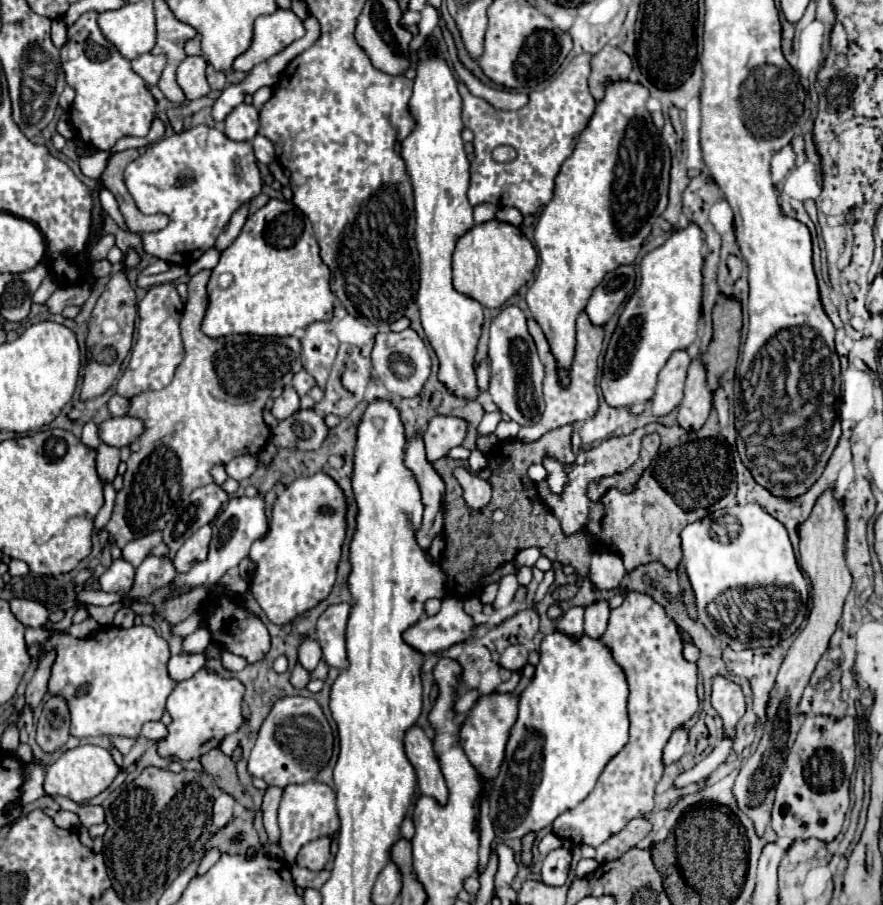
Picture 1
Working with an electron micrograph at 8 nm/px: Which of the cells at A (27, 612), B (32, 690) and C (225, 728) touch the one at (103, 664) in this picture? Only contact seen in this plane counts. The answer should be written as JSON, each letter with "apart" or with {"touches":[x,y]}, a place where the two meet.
{"A":{"touches":[35,627]},"B":{"touches":[50,667]},"C":{"touches":[169,695]}}

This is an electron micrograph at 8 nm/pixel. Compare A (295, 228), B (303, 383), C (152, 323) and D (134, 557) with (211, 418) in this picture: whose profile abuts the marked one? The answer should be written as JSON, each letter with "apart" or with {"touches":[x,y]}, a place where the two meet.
{"A":{"touches":[239,334]},"B":{"touches":[294,375]},"C":{"touches":[180,361]},"D":{"touches":[141,535]}}

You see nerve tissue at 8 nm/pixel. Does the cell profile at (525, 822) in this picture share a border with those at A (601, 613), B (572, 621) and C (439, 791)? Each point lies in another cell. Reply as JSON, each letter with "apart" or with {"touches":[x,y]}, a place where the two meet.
{"A":{"touches":[591,636]},"B":{"touches":[569,634]},"C":"apart"}

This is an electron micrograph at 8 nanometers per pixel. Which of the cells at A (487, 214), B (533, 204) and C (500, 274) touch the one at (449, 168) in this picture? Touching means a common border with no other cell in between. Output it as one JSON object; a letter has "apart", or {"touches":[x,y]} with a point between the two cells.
{"A":{"touches":[472,215]},"B":{"touches":[460,105]},"C":{"touches":[452,270]}}

